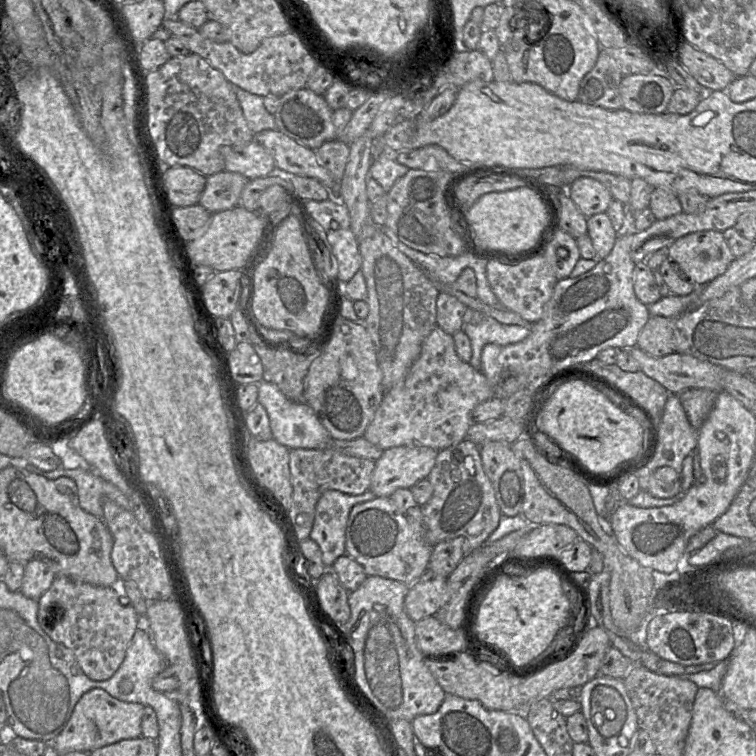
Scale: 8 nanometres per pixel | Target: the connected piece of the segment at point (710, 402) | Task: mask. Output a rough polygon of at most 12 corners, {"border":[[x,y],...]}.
{"border":[[688,389],[678,395],[690,424],[699,430],[719,392]]}

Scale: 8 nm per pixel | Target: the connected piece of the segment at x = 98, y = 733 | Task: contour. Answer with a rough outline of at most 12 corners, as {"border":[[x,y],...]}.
{"border":[[82,695],[51,745],[90,753],[142,735],[142,704]]}

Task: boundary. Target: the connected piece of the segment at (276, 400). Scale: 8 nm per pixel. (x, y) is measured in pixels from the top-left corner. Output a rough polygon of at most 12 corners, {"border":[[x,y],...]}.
{"border":[[273,383],[258,398],[279,444],[327,448],[331,435],[307,403]]}

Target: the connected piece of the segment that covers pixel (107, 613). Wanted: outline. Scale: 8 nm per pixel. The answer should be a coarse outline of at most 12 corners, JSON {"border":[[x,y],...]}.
{"border":[[57,576],[41,628],[94,681],[114,675],[136,629],[118,587]]}

